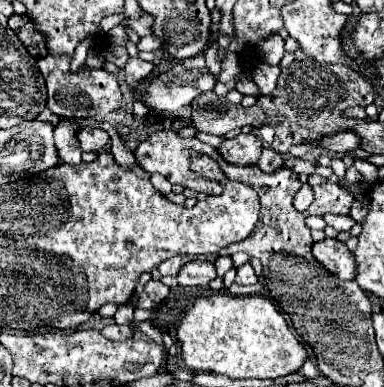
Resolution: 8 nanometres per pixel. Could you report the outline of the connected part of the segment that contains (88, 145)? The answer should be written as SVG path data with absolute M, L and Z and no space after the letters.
M80 124L76 136L78 136L82 152L100 152L110 142L110 136L106 130L90 126L90 124Z

